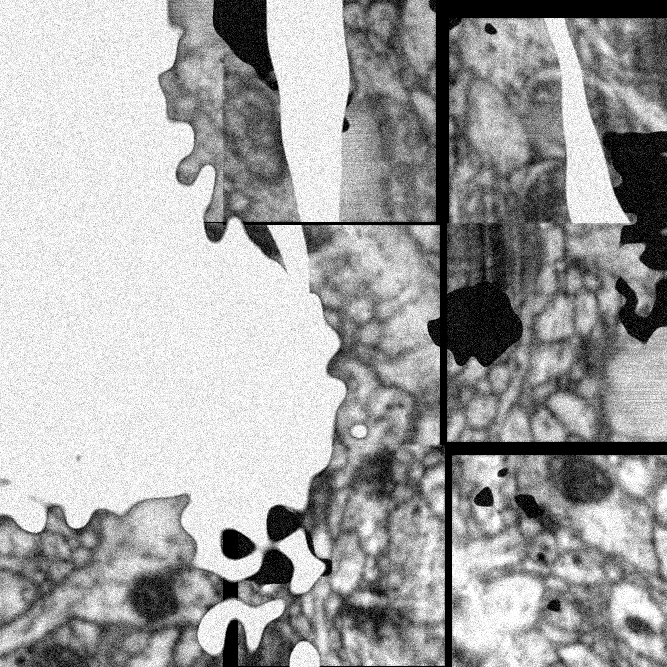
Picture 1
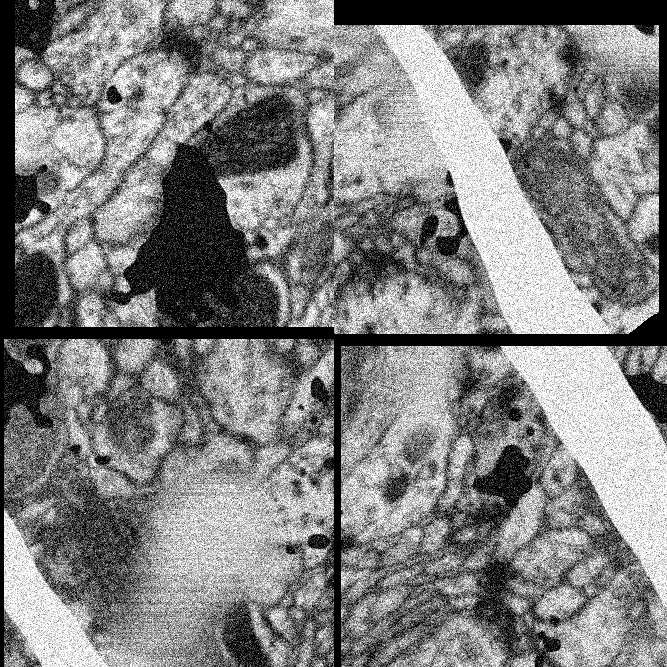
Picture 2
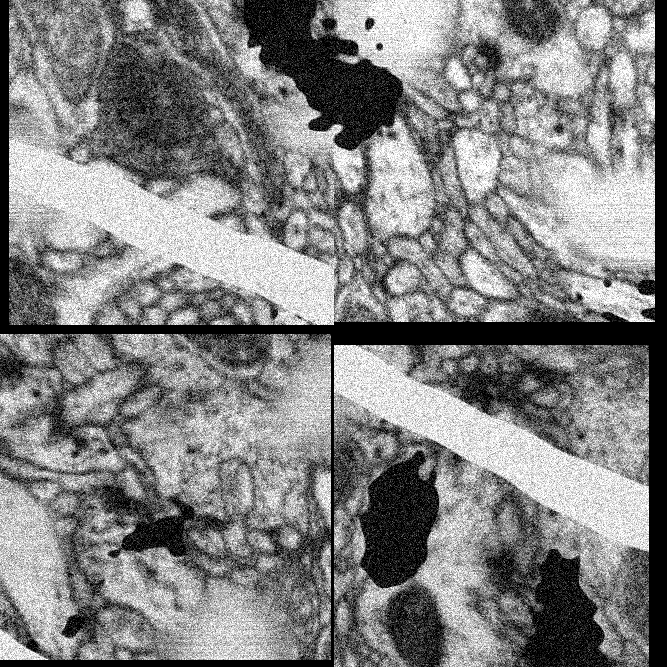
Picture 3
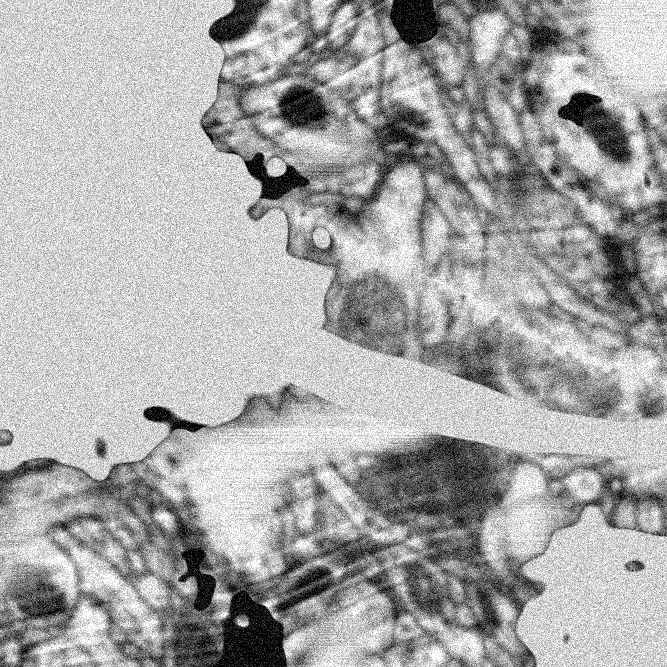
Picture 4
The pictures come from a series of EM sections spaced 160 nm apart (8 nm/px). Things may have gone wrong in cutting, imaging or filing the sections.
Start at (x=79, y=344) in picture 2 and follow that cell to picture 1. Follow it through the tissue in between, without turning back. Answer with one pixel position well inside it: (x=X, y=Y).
(x=555, y=323)

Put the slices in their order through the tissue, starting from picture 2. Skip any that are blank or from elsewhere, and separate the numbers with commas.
2, 4, 1, 3

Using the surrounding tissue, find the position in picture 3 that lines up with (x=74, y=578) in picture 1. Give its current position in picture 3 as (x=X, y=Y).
(x=353, y=605)

